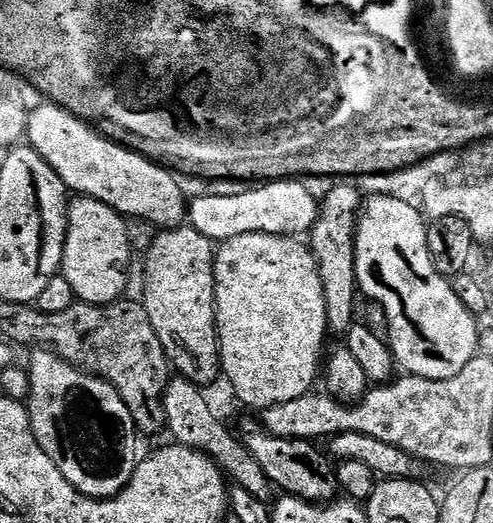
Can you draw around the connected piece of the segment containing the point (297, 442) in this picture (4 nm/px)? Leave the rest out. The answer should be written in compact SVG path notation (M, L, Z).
M258 418L244 421L241 438L249 453L257 457L257 465L265 469L265 477L269 477L269 481L275 484L280 492L307 499L311 503L331 501L340 494L336 464L322 451L323 456L312 440L277 437L267 431Z

